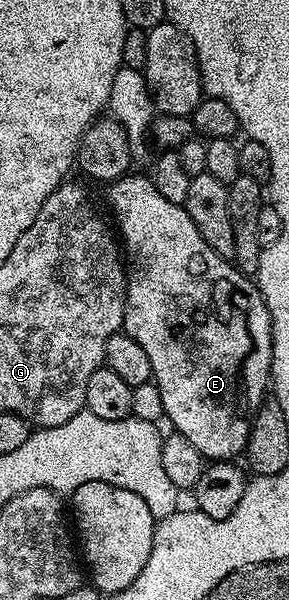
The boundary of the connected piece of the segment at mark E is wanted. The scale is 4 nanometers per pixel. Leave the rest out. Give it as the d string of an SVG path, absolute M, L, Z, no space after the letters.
M128 172L106 187L107 202L111 205L112 212L115 213L113 222L117 227L118 237L121 239L121 250L125 255L127 272L127 295L123 305L122 333L133 336L133 340L137 340L137 344L141 344L141 348L145 348L145 353L149 355L149 364L153 364L151 376L155 387L161 392L161 404L166 421L168 423L171 421L175 425L172 426L174 433L185 436L185 440L189 440L189 444L193 444L193 448L197 448L197 452L201 452L204 459L238 459L238 454L240 457L247 449L247 437L251 431L251 423L246 417L243 419L234 410L234 406L252 405L251 407L254 407L264 401L263 389L268 389L271 377L271 313L265 300L259 294L258 285L248 275L241 273L238 266L221 257L217 252L213 252L213 248L205 244L201 232L197 232L197 224L193 224L189 216L186 205L178 206L170 200L165 200L165 196L161 196L161 192L153 188L151 179L146 173L135 173Z

